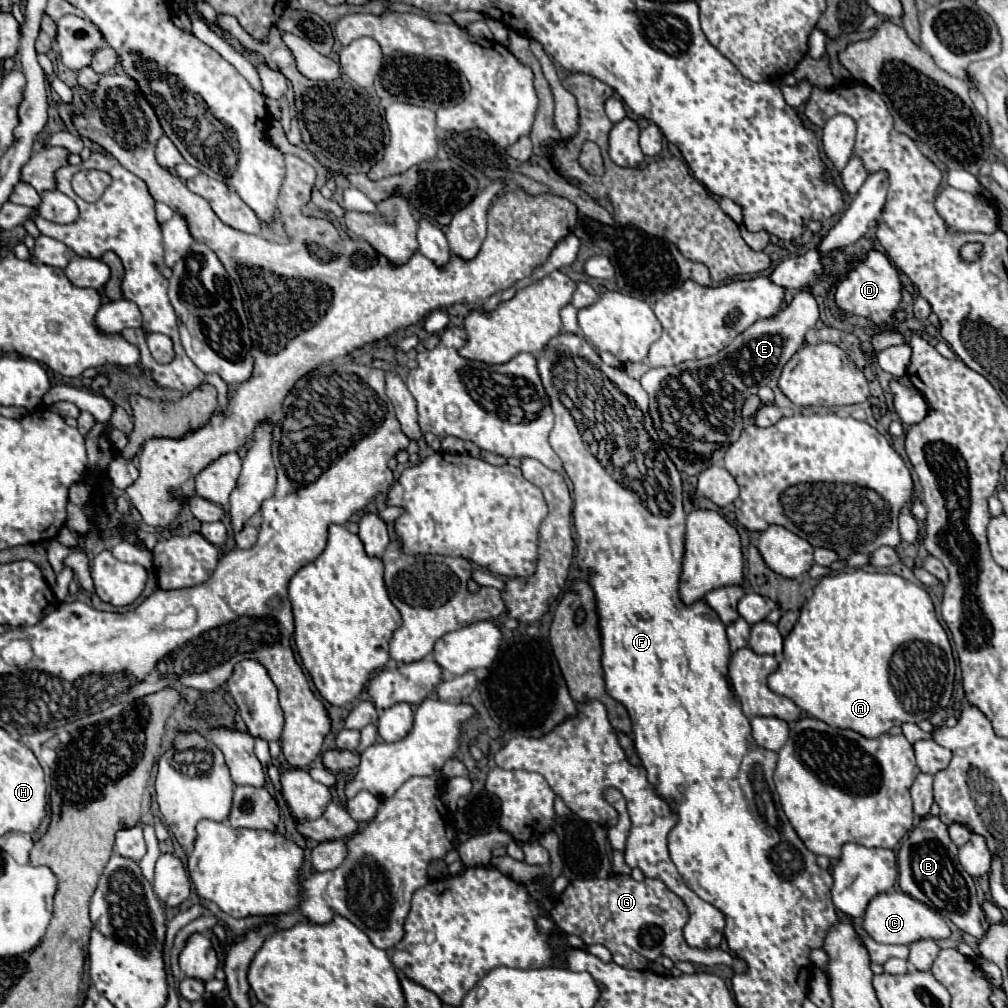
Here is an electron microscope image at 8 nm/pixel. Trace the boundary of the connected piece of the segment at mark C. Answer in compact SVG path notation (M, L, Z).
M888 892L878 894L870 900L864 914L864 930L880 944L912 944L922 938L930 940L946 940L950 938L950 928L942 920L940 914L930 910L926 904L910 898L904 892Z

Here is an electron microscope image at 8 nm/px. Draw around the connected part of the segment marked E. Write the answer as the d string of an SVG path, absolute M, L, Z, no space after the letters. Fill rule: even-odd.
M802 290L776 316L758 320L756 324L746 328L742 334L738 334L738 338L734 338L734 342L730 346L726 346L726 350L722 350L714 356L702 358L702 360L682 362L678 366L650 368L640 378L642 388L650 396L650 416L652 416L652 424L654 424L658 436L660 436L660 444L666 450L668 458L674 462L674 466L680 474L698 476L702 470L706 470L714 464L722 464L724 452L728 450L730 444L734 444L738 440L738 436L744 428L742 426L742 406L744 406L744 402L752 394L756 394L760 386L768 384L770 380L776 380L780 376L784 364L800 350L800 346L804 342L804 334L810 328L814 328L816 320L818 320L818 304L816 304L816 300L810 292ZM694 438L702 440L700 442L702 450L698 450L698 454L706 454L706 456L694 456Z

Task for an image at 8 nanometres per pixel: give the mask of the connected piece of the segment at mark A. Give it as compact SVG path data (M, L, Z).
M850 570L850 572L842 572L836 576L824 576L818 586L814 588L812 598L808 598L800 610L800 618L798 618L798 626L792 628L792 632L784 638L784 660L778 666L778 670L774 674L768 676L768 688L774 694L786 696L790 698L800 710L808 712L810 716L826 722L828 726L834 728L848 728L854 730L866 738L876 738L880 734L886 734L892 726L900 726L904 722L922 722L928 720L932 714L936 714L938 710L944 710L950 702L952 696L952 682L954 682L954 658L952 658L952 648L948 642L948 636L944 632L944 628L940 626L932 600L928 596L928 592L922 586L916 586L908 580L904 580L902 576L896 576L892 572L864 572L864 570Z

